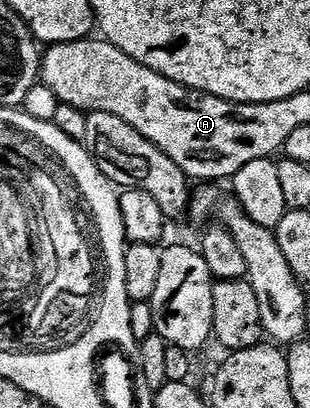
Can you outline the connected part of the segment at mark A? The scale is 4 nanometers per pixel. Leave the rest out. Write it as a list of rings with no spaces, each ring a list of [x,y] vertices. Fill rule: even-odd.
[[[86,38],[66,44],[48,45],[41,56],[39,80],[54,91],[62,104],[80,108],[86,114],[102,112],[115,114],[115,118],[123,118],[127,126],[139,130],[143,138],[147,138],[156,148],[163,150],[163,154],[167,154],[171,162],[175,162],[175,166],[183,169],[186,176],[194,181],[201,180],[197,182],[228,181],[239,170],[243,170],[247,162],[276,157],[283,148],[282,102],[237,104],[234,100],[194,92],[193,89],[185,88],[163,74],[135,62],[135,58],[123,54],[123,50],[119,50],[104,38]]]

